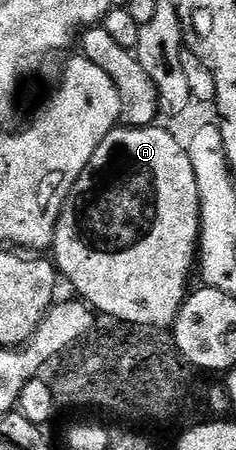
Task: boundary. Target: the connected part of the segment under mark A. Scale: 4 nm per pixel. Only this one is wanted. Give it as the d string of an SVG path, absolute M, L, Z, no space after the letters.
M118 126L112 128L99 142L99 150L91 154L91 162L79 174L75 186L69 191L67 202L59 214L59 222L55 226L55 238L51 249L52 259L55 261L57 271L62 277L69 279L69 284L78 292L80 299L88 304L90 308L101 312L105 316L114 316L114 321L128 326L138 324L148 328L160 328L162 330L172 329L173 323L177 321L179 310L185 304L185 297L190 291L189 275L194 275L195 265L199 260L199 241L201 239L201 203L199 202L199 186L195 182L195 166L191 166L186 145L180 144L165 128L150 126L148 128L127 128Z

